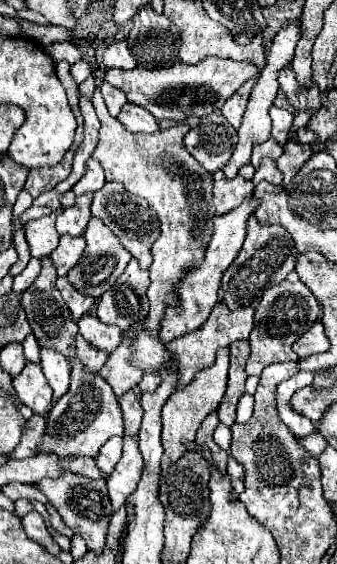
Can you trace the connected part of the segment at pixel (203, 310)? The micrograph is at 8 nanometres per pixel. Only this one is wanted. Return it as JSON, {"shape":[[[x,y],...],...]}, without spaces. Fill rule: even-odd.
{"shape":[[[250,198],[248,202],[242,202],[240,206],[230,210],[228,214],[222,214],[222,216],[214,218],[214,236],[212,236],[212,240],[210,240],[210,244],[206,248],[206,260],[198,270],[190,270],[182,278],[182,284],[178,288],[180,310],[174,310],[174,308],[166,310],[166,316],[162,320],[162,332],[160,332],[162,342],[170,342],[170,340],[174,340],[174,338],[178,338],[178,336],[182,336],[186,332],[196,330],[208,318],[210,310],[218,302],[216,294],[218,294],[218,288],[220,288],[222,274],[234,262],[238,250],[242,248],[242,242],[246,238],[246,222],[248,222],[250,214],[256,212],[256,208],[258,208],[258,200]]]}

